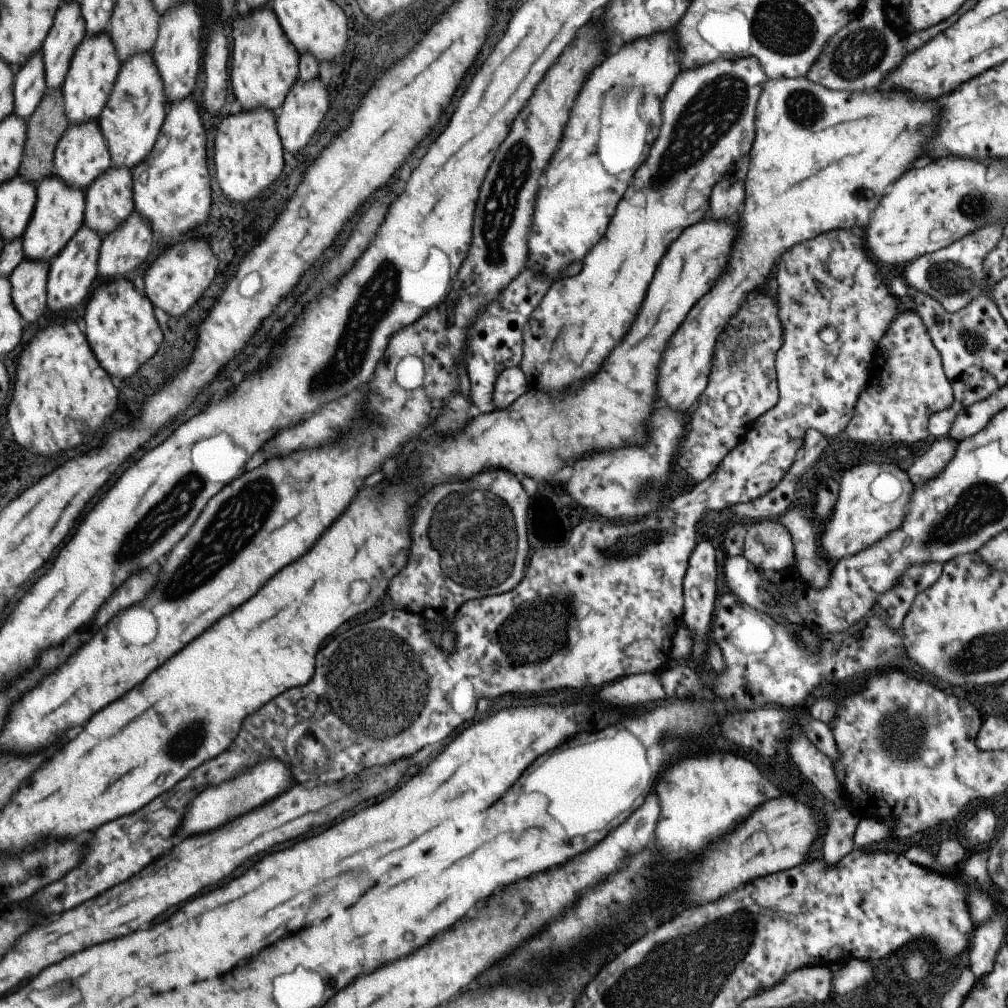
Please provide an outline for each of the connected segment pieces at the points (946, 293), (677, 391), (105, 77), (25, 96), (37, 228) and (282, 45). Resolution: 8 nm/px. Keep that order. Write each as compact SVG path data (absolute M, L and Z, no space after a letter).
M989 224L985 228L979 228L967 236L951 242L945 248L940 248L931 254L918 256L906 263L901 277L905 280L910 293L915 290L923 292L923 294L937 300L949 313L957 312L957 310L965 308L975 296L979 296L981 290L985 290L983 261L985 256L989 254L989 250L993 250L993 247L997 246L1001 233L1002 228L997 224Z
M805 77L794 79L766 79L757 99L754 114L754 137L749 149L749 170L745 176L745 200L739 218L739 240L733 246L727 270L717 278L715 286L705 294L693 310L685 316L681 326L669 338L665 352L661 354L661 366L657 366L655 396L665 408L687 414L687 408L707 386L709 360L713 354L713 342L727 324L727 318L735 314L745 294L759 286L775 264L777 256L789 246L813 238L817 232L833 228L865 228L869 212L877 208L879 198L885 194L885 186L899 178L911 162L921 154L923 142L931 126L937 126L935 102L917 102L907 96L877 94L877 92L845 92L829 90L821 84L809 82Z
M107 30L95 36L85 36L77 44L69 60L63 84L60 86L68 124L85 124L91 120L98 120L103 105L107 102L112 82L115 82L119 67L119 58L115 54L115 48L113 48L113 42Z
M40 51L14 70L12 112L17 114L17 118L28 119L47 91L43 72L45 70Z
M54 173L49 174L47 178L41 178L35 190L36 201L29 222L21 235L21 246L27 260L50 262L82 226L85 210L84 191L67 186Z
M261 6L248 12L249 28L239 28L237 22L233 24L231 32L231 70L229 82L231 82L234 100L239 102L243 110L264 108L276 114L279 106L289 92L289 88L297 79L297 62L299 60L297 50L283 34L283 30L275 18L273 11Z

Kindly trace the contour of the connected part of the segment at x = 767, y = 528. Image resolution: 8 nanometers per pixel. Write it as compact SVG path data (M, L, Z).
M775 518L747 522L741 555L757 570L764 572L794 564L791 536Z

